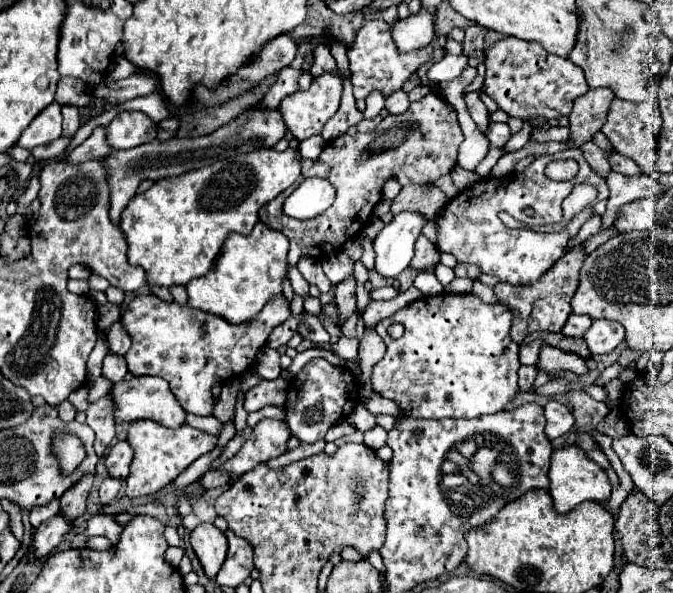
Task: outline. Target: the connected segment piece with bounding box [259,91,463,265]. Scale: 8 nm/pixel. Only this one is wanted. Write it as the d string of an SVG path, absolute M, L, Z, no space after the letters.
M431 91L421 101L411 103L405 113L387 115L375 131L341 135L325 145L317 161L303 159L301 179L321 177L335 187L337 197L329 209L307 221L293 219L283 213L283 203L293 191L287 189L259 211L259 221L287 235L291 241L287 255L289 265L297 265L299 257L303 255L323 259L329 253L341 249L347 239L357 237L357 233L365 227L367 219L373 213L373 207L381 199L385 179L395 177L401 185L435 181L451 173L451 169L457 165L457 149L461 143L463 131L459 127L455 107L439 93Z

